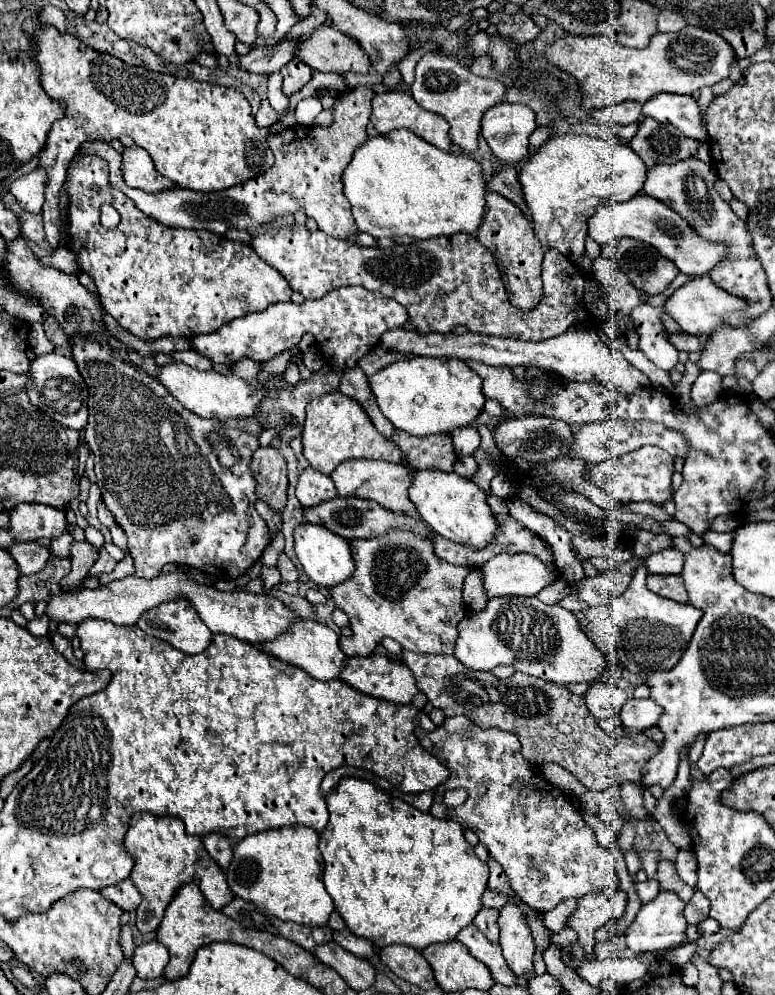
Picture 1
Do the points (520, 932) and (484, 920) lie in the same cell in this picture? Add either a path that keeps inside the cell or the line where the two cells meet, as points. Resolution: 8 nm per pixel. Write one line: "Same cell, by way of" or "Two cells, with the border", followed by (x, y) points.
Two cells, with the border (498, 943), (499, 910)

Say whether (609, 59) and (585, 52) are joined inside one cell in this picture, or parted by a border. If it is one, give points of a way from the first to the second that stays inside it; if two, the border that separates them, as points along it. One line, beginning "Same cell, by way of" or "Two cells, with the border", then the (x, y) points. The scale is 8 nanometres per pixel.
Same cell, by way of (598, 44)

